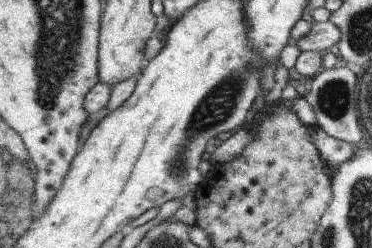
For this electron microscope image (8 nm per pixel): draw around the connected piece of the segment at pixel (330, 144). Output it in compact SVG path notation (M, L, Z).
M308 126L308 128L313 143L317 145L317 149L328 164L339 168L355 155L355 148L352 148L349 142L330 136L319 126Z

